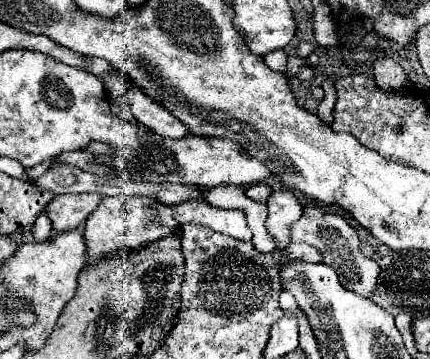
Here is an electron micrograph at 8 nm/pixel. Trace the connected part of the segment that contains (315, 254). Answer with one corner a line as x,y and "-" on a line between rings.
295,243
295,245
289,245
289,255
291,255
291,257
301,257
301,259
313,261
313,263
321,263
321,261
323,261
321,253
319,253
315,247
307,245
307,243

